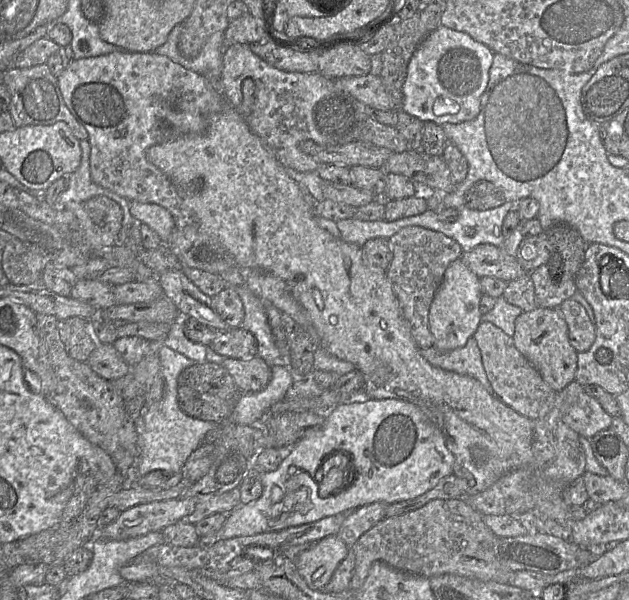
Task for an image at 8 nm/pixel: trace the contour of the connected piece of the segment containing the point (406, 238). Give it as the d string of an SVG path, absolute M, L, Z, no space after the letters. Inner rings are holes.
M407 226L389 238L393 259L386 271L410 333L420 349L434 346L429 327L429 311L447 267L462 255L461 246L441 232Z

